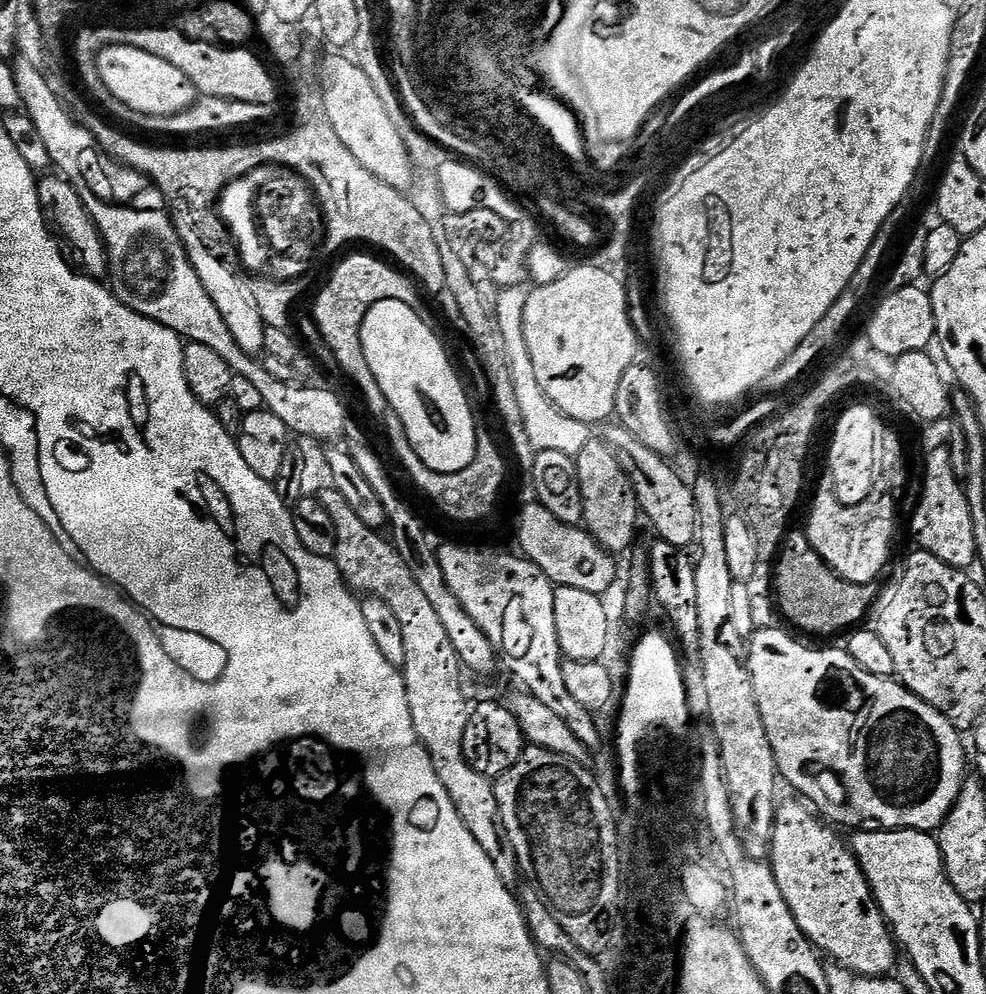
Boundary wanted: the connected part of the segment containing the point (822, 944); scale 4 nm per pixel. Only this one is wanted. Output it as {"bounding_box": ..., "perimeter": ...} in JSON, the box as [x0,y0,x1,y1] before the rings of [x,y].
{"bounding_box":[770,803,898,977],"perimeter":[[[781,803],[777,807],[770,863],[790,914],[825,957],[832,956],[828,958],[860,976],[887,977],[895,969],[898,944],[880,913],[860,861],[806,805]]]}

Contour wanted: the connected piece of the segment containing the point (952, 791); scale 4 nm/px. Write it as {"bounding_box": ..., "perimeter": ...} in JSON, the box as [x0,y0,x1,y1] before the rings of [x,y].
{"bounding_box":[747,626,968,834],"perimeter":[[[777,626],[772,628],[761,628],[756,630],[751,639],[750,643],[747,645],[748,656],[747,656],[747,667],[749,674],[752,675],[754,694],[756,695],[758,710],[761,711],[762,722],[765,723],[765,734],[770,738],[770,746],[774,750],[774,758],[776,759],[777,769],[781,773],[790,772],[790,774],[800,774],[800,764],[804,764],[804,760],[818,760],[823,761],[825,764],[830,764],[834,768],[840,769],[840,772],[844,772],[844,776],[848,776],[848,788],[852,788],[852,800],[856,800],[856,804],[860,804],[860,808],[864,808],[864,812],[868,812],[868,816],[880,816],[880,820],[884,820],[884,830],[895,830],[897,828],[916,828],[920,832],[927,832],[929,834],[935,833],[939,829],[940,825],[944,823],[946,817],[948,817],[948,812],[956,804],[956,799],[959,798],[960,792],[964,789],[964,782],[966,779],[966,773],[968,764],[964,761],[964,744],[960,741],[961,733],[956,729],[951,722],[942,715],[938,710],[934,710],[930,705],[928,705],[925,700],[915,696],[910,689],[905,688],[903,684],[900,683],[899,679],[889,678],[887,676],[875,676],[870,674],[866,670],[862,670],[862,666],[858,666],[858,662],[854,662],[854,658],[850,655],[847,650],[843,647],[840,648],[807,648],[804,644],[799,644],[794,637],[791,636],[793,633],[791,631],[783,632],[783,627]]]}

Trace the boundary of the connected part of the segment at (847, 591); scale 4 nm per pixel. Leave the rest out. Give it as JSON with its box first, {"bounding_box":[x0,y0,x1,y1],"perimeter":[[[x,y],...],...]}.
{"bounding_box":[774,530,876,636],"perimeter":[[[804,530],[787,533],[774,564],[774,588],[775,584],[774,600],[779,615],[785,621],[788,619],[793,629],[801,628],[812,636],[836,636],[839,632],[855,629],[859,625],[856,623],[871,610],[876,600],[875,583],[861,588],[861,585],[842,578],[816,553]]]}

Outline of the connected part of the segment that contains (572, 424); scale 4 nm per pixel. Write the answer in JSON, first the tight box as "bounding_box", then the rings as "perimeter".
{"bounding_box":[494,286,590,458],"perimeter":[[[517,286],[515,288],[501,288],[495,293],[495,297],[496,309],[494,313],[494,324],[496,328],[497,326],[500,327],[500,331],[498,331],[498,337],[504,344],[505,357],[508,360],[508,364],[512,370],[514,389],[516,395],[518,396],[518,407],[521,410],[522,422],[524,423],[523,435],[526,437],[527,443],[531,445],[531,447],[535,449],[536,452],[549,452],[550,450],[558,450],[558,454],[566,454],[567,456],[575,458],[576,455],[579,454],[582,450],[582,446],[586,446],[586,442],[588,441],[588,439],[590,439],[590,428],[589,425],[578,422],[574,418],[570,418],[565,412],[563,412],[562,410],[558,410],[556,407],[554,407],[554,405],[552,405],[552,399],[550,399],[548,395],[544,393],[544,391],[542,390],[542,386],[538,386],[538,378],[534,374],[534,362],[530,362],[530,350],[526,350],[526,334],[524,333],[524,315],[526,314],[526,302],[528,301],[528,292],[520,286]]]}

